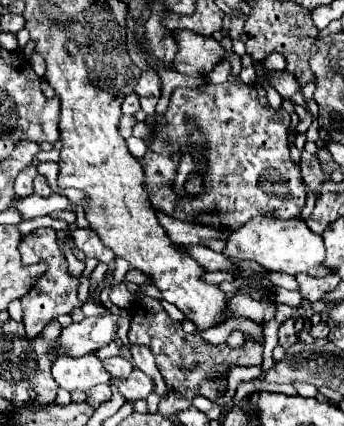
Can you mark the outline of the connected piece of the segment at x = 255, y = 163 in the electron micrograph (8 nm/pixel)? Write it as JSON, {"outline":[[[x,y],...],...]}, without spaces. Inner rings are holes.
{"outline":[[[231,76],[223,84],[203,84],[195,90],[175,88],[167,114],[157,120],[159,124],[151,132],[157,142],[139,160],[145,170],[145,190],[157,210],[217,230],[237,230],[257,214],[281,220],[301,214],[305,204],[305,182],[299,168],[289,158],[287,128],[291,120],[285,110],[269,106],[267,94],[259,84],[243,84]],[[185,114],[193,116],[195,126],[201,126],[209,138],[209,170],[203,180],[203,194],[179,198],[171,184],[181,160],[179,146],[185,146],[185,130],[189,130],[183,122]]]}

